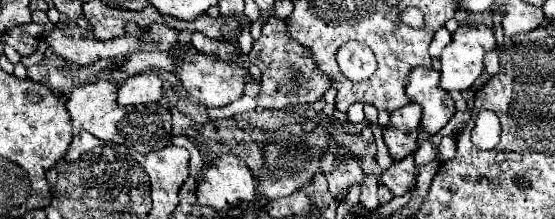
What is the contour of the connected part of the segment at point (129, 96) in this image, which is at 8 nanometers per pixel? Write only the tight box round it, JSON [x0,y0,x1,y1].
[116,72,162,106]

